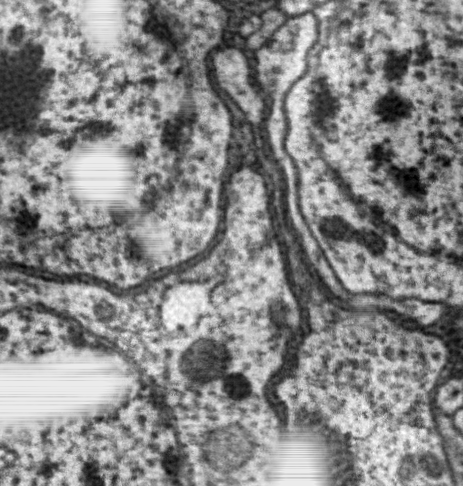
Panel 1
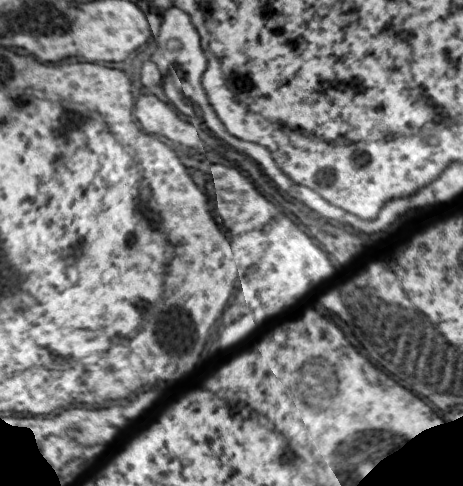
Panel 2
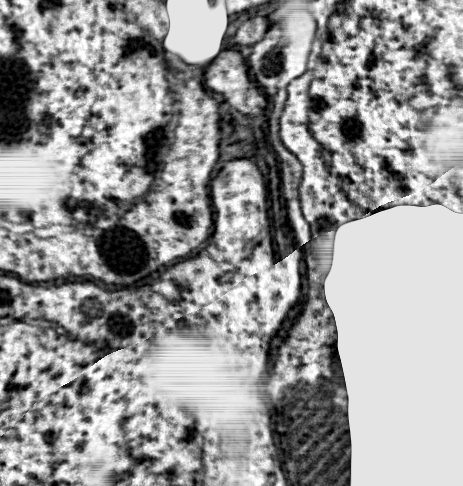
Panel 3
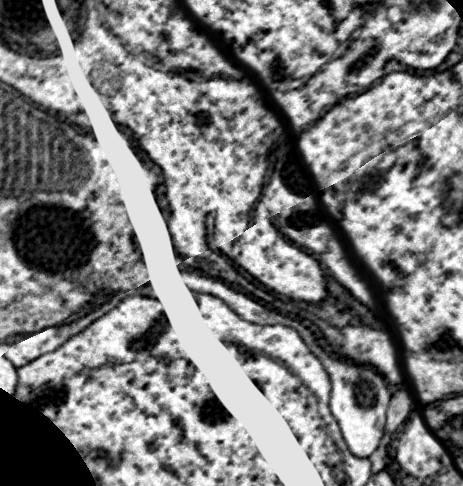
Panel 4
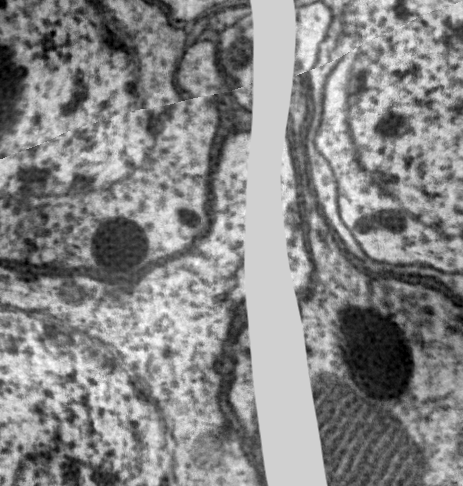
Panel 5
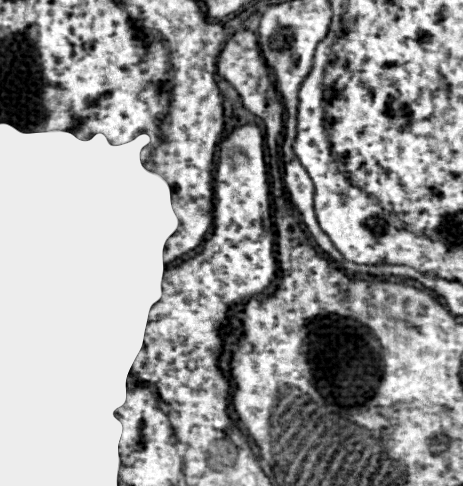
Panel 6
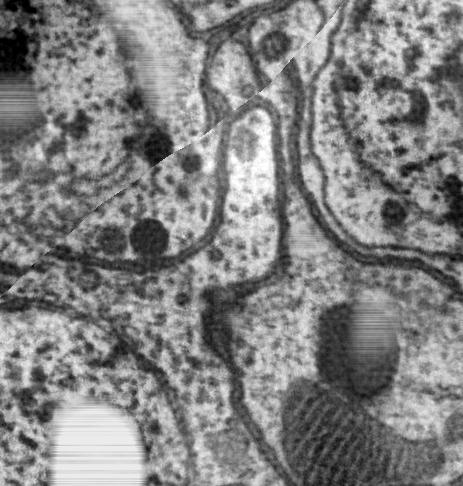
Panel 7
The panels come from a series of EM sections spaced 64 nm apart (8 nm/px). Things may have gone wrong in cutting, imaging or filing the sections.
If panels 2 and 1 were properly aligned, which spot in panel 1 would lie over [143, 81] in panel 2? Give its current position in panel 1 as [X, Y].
[240, 29]

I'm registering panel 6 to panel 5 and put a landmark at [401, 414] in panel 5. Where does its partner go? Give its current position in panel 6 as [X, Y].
[366, 422]

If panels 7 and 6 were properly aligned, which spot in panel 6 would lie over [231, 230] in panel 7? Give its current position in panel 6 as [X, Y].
[220, 241]

